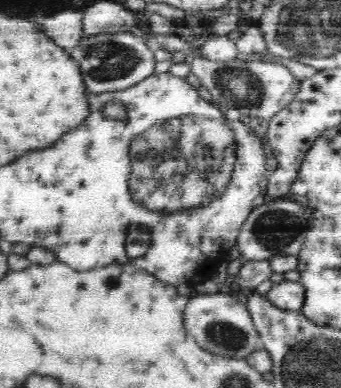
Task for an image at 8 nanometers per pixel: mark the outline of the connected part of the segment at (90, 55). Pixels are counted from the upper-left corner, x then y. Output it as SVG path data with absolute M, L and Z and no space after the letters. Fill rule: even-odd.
M127 32L97 36L86 33L81 44L77 48L71 48L69 56L79 63L87 95L125 90L152 75L156 63L155 54L146 42L138 34Z

